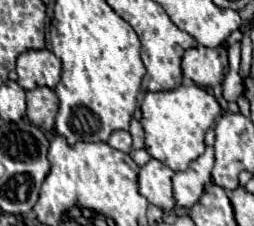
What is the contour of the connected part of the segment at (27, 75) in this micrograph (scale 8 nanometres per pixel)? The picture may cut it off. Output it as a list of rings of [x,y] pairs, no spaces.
[[[30,50],[22,54],[16,62],[16,72],[18,72],[18,84],[24,90],[32,90],[38,86],[48,86],[56,88],[60,82],[60,70],[62,62],[50,52],[50,50]]]

